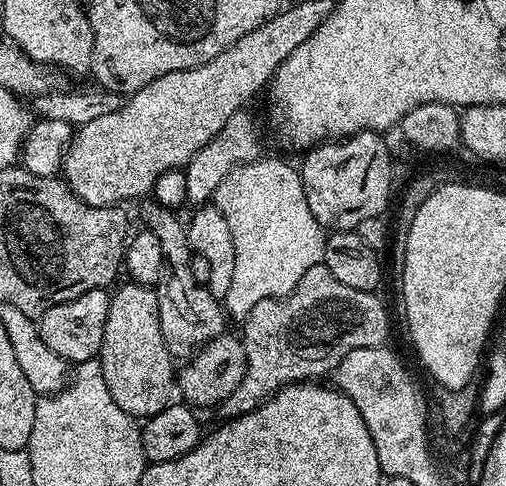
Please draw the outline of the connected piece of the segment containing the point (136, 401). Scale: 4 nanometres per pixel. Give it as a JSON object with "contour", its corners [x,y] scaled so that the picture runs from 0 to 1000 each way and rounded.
{"contour":[[[241,582],[217,607],[217,644],[209,644],[209,685],[202,685],[194,737],[202,776],[209,776],[209,800],[217,800],[217,817],[225,817],[233,842],[283,866],[320,850],[342,827],[352,805],[352,763],[328,718],[328,702],[320,702],[314,605],[277,582]]]}

